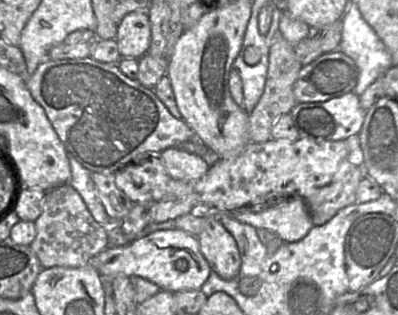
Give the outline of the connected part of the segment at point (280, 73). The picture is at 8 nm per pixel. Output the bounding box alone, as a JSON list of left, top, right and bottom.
[248,33,302,143]

